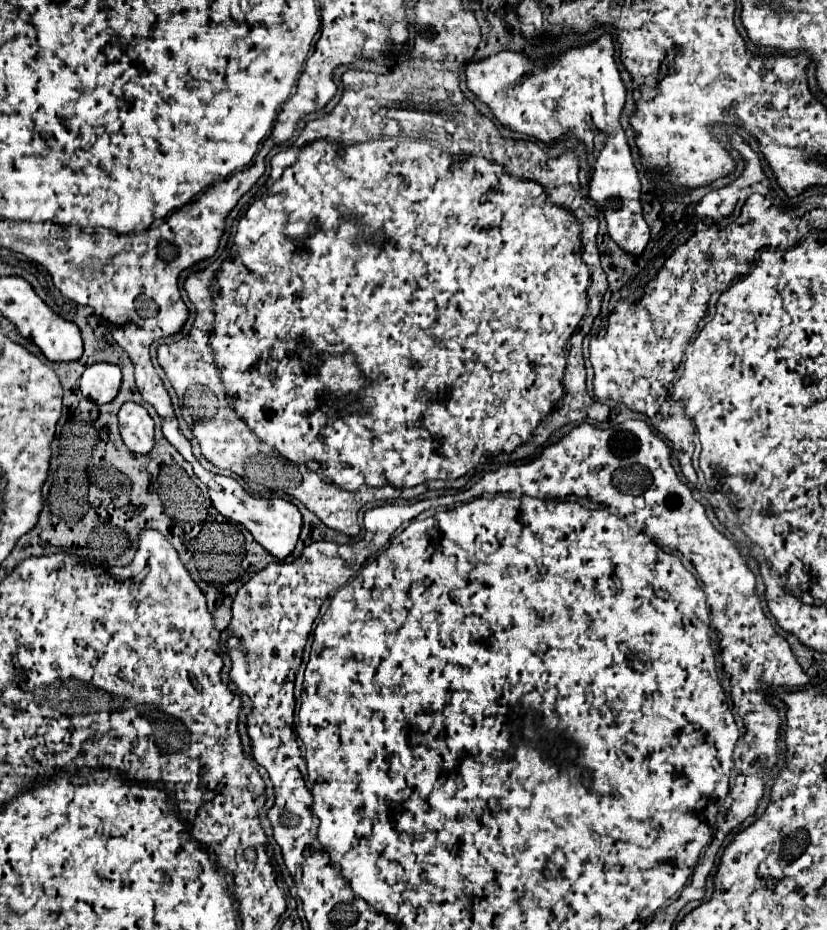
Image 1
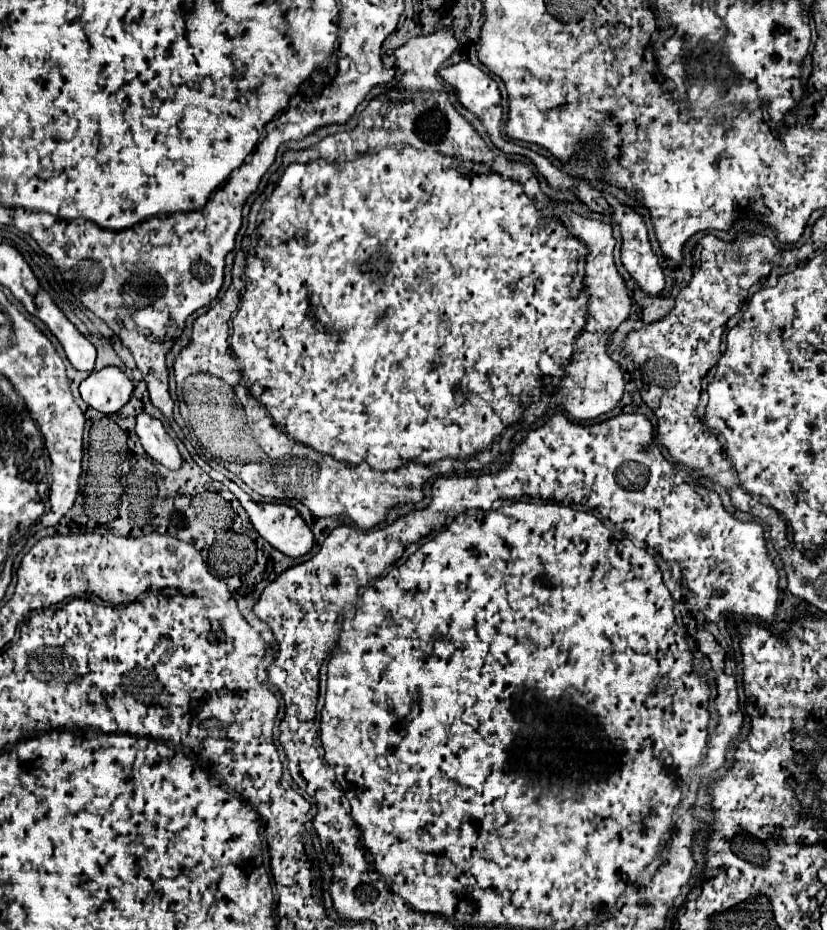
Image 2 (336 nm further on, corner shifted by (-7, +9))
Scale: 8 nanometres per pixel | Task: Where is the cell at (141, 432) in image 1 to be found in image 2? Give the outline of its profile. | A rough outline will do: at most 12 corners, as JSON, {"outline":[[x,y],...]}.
{"outline":[[136,416],[136,434],[162,466],[176,470],[182,456],[160,420]]}

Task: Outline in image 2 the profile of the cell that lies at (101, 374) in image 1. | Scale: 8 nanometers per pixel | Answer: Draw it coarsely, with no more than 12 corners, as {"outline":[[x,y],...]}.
{"outline":[[118,366],[92,372],[82,400],[102,414],[128,402],[134,382]]}

